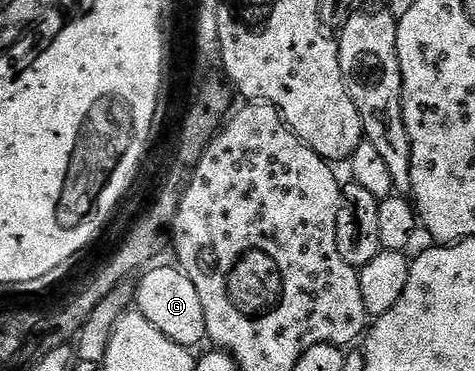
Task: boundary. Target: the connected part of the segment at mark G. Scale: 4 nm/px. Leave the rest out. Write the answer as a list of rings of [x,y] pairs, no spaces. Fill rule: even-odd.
[[[153,265],[140,276],[141,284],[135,287],[135,307],[140,311],[163,337],[171,337],[175,345],[197,349],[202,342],[206,342],[205,318],[203,317],[203,304],[199,301],[199,292],[187,277],[180,266],[157,267]]]

